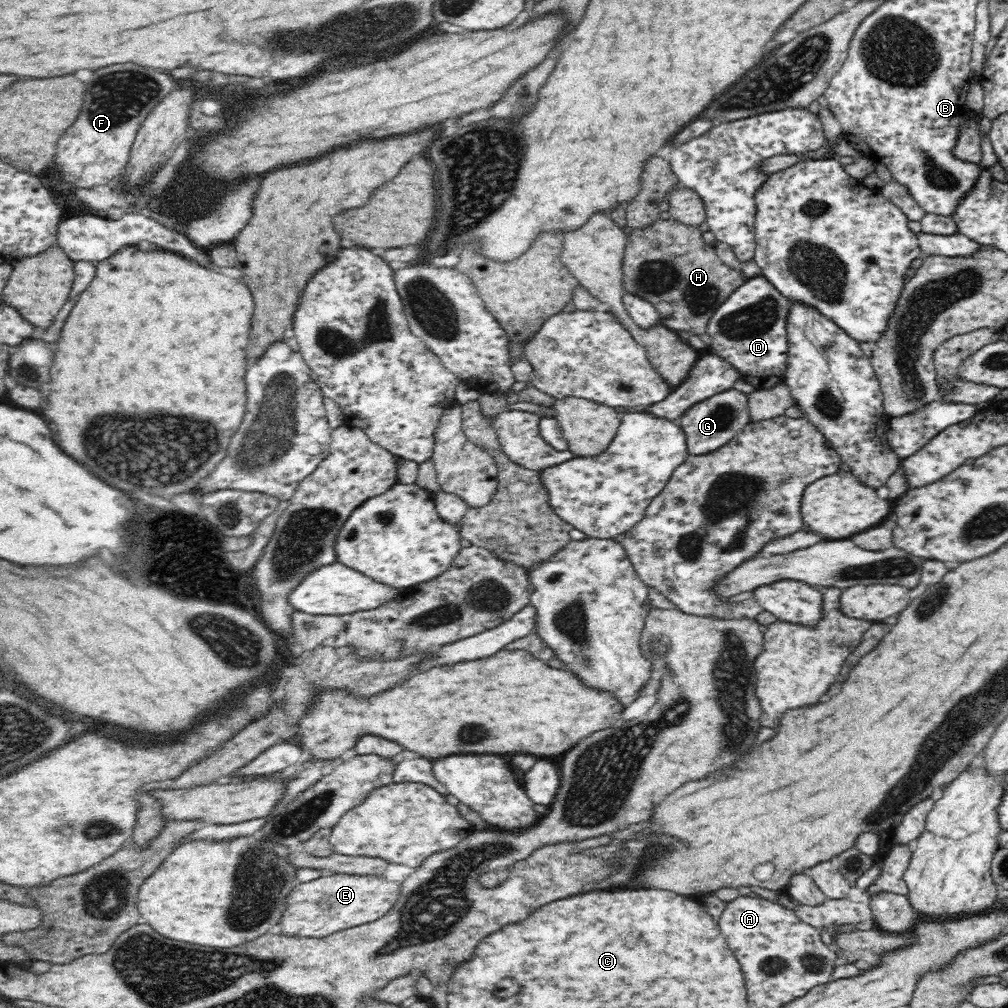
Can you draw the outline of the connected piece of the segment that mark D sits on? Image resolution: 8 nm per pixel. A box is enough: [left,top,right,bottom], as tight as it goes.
[707,275,788,390]

